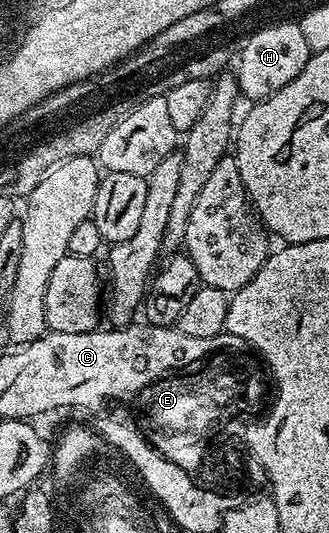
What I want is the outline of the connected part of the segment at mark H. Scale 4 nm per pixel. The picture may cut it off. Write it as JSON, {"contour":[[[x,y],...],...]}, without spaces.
{"contour":[[[299,23],[272,24],[269,28],[258,29],[257,32],[245,42],[244,49],[242,49],[241,52],[239,50],[238,59],[234,64],[234,75],[240,87],[241,97],[243,97],[245,101],[248,99],[248,102],[259,102],[270,98],[278,90],[282,90],[287,84],[294,82],[294,78],[298,78],[298,74],[302,74],[309,55],[310,49],[306,42],[306,34],[302,34]]]}

